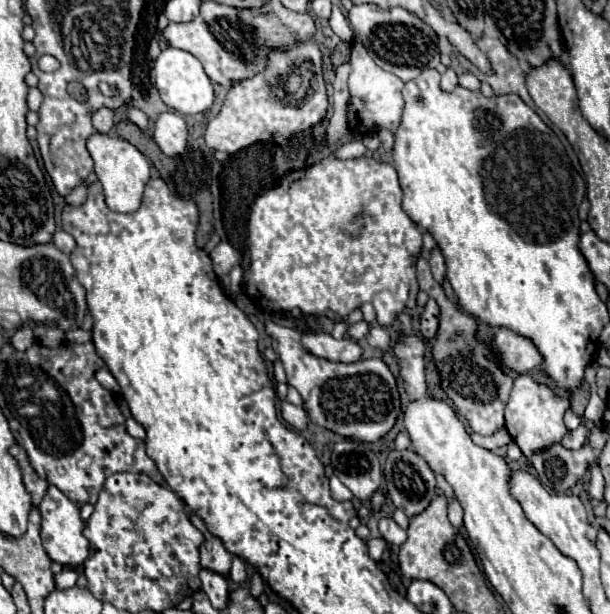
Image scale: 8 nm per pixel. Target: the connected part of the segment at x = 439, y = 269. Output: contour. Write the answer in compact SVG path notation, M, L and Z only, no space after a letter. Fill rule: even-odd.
M434 249L430 253L430 267L432 267L432 275L434 279L442 285L444 283L444 277L446 277L446 263L444 263L444 257L438 249Z

